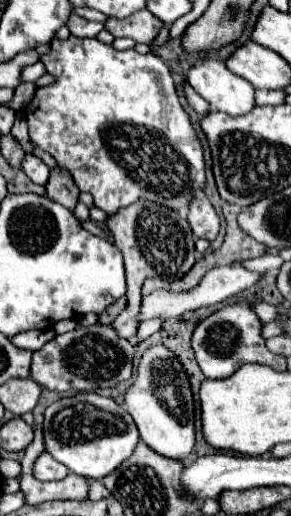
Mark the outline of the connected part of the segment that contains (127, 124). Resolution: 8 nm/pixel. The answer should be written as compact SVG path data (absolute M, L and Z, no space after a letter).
M70 35L68 39L58 39L54 37L52 43L50 43L50 51L40 55L40 61L44 63L46 67L46 73L50 73L54 77L54 83L48 85L48 87L40 87L36 89L34 93L34 99L26 105L24 109L24 115L26 117L26 123L28 123L28 131L30 131L30 139L42 147L44 151L48 151L62 167L66 167L78 189L84 191L84 193L90 193L94 197L94 205L100 207L102 211L106 211L108 215L116 213L120 207L126 207L138 199L150 199L154 203L160 203L160 205L166 205L166 207L172 207L176 211L186 211L190 199L196 195L196 191L200 191L204 187L204 159L202 159L202 145L198 141L198 135L196 131L192 129L192 123L190 123L190 117L186 115L186 111L182 109L180 101L178 101L178 95L176 95L176 87L174 87L174 81L172 81L172 75L170 75L170 69L164 65L164 61L160 57L156 57L154 53L146 53L146 55L140 55L136 53L134 49L128 49L128 51L116 51L112 45L106 45L102 41L98 41L96 37L92 39L80 39L80 37L74 37Z

